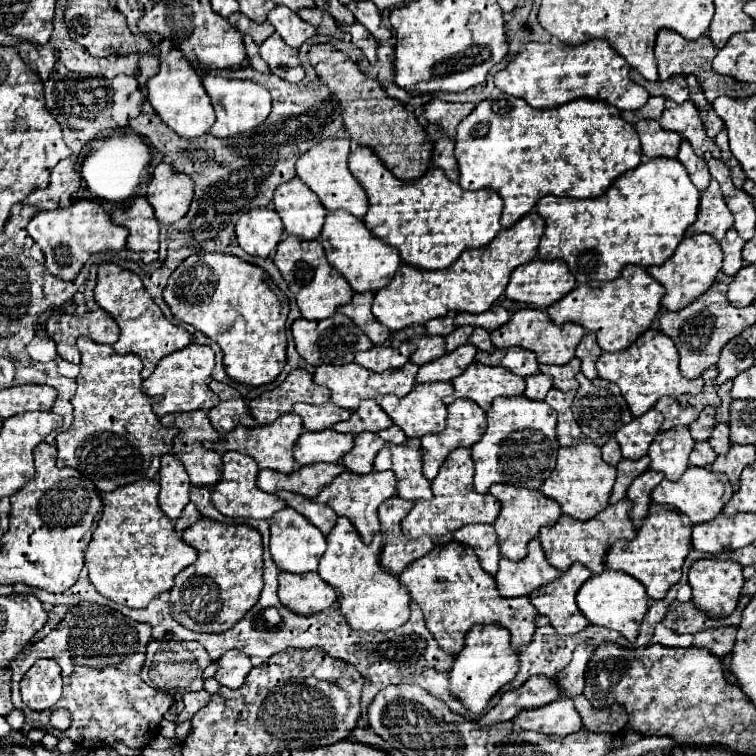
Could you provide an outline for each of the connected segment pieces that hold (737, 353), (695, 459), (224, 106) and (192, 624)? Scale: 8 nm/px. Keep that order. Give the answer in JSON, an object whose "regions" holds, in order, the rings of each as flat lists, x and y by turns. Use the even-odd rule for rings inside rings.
{"regions":[[[735,336,721,350,721,358,717,362,719,374,715,378,715,384,723,384,725,380,733,380,739,372,747,370,751,364,753,364,753,350,749,348,749,344,745,344,745,340,741,336]],[[697,442,689,456,689,462,693,466,709,466,715,458,717,458,717,454,711,450,711,446,707,442]],[[207,74,203,78,203,86,205,86,205,90,211,98,211,104,215,108,215,114,217,114,217,120,209,130,217,138,229,138,229,136,237,136,237,134,243,134,247,130,253,130,271,112,269,92,261,84,255,84,251,80,229,80,229,78]],[[199,518,183,532,183,540,193,546,199,556,175,578,169,592,171,616,193,632,225,632,245,616,263,590,261,534,245,524,227,526,211,518]]]}

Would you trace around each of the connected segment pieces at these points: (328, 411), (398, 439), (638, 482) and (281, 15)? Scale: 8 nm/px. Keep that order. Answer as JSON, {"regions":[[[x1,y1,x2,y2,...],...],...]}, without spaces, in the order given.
{"regions":[[[295,404,293,412,303,418,305,430,327,430,327,428,333,428,337,422,347,420,351,416,349,410,339,408,335,404,323,404,323,406]],[[393,424,391,428,387,428,387,430,381,430,379,436,381,436,385,442,391,442,391,444,403,444,403,442,407,442,405,432,403,432,399,426,395,426,395,424]],[[647,470,647,472,639,474,639,476,631,482,631,486,629,486,629,490,627,490,627,498,633,502,633,508,629,510,629,518,631,518,631,522,633,522,635,528,641,526,641,520,643,520,645,512,647,512,649,506,651,506,651,490,653,490,661,480,663,480,661,472]],[[277,6,267,14,267,20,275,26,275,32,283,38,285,44,299,48,305,40,313,38,315,28,309,26,305,20,301,20,295,12,291,12,285,6]]]}

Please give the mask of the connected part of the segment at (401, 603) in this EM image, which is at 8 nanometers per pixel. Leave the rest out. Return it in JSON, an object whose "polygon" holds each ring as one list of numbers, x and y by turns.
{"polygon":[[339,518,335,528,327,536,327,550,319,562,319,574,337,592,339,608,347,624,361,632,387,632,395,630,409,620,409,594,399,584,399,580,385,572,379,564,379,554,383,548,383,536,375,534,371,544,363,544,359,532,347,518]]}

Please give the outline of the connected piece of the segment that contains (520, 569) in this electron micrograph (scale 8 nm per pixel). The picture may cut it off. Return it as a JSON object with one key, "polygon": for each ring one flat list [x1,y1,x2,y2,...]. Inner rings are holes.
{"polygon":[[537,538,529,542,529,554,523,560,511,562,507,558,499,560,499,572,495,574,497,588,501,596,515,598,515,596,527,596,535,588,555,580,561,572,553,568]]}

